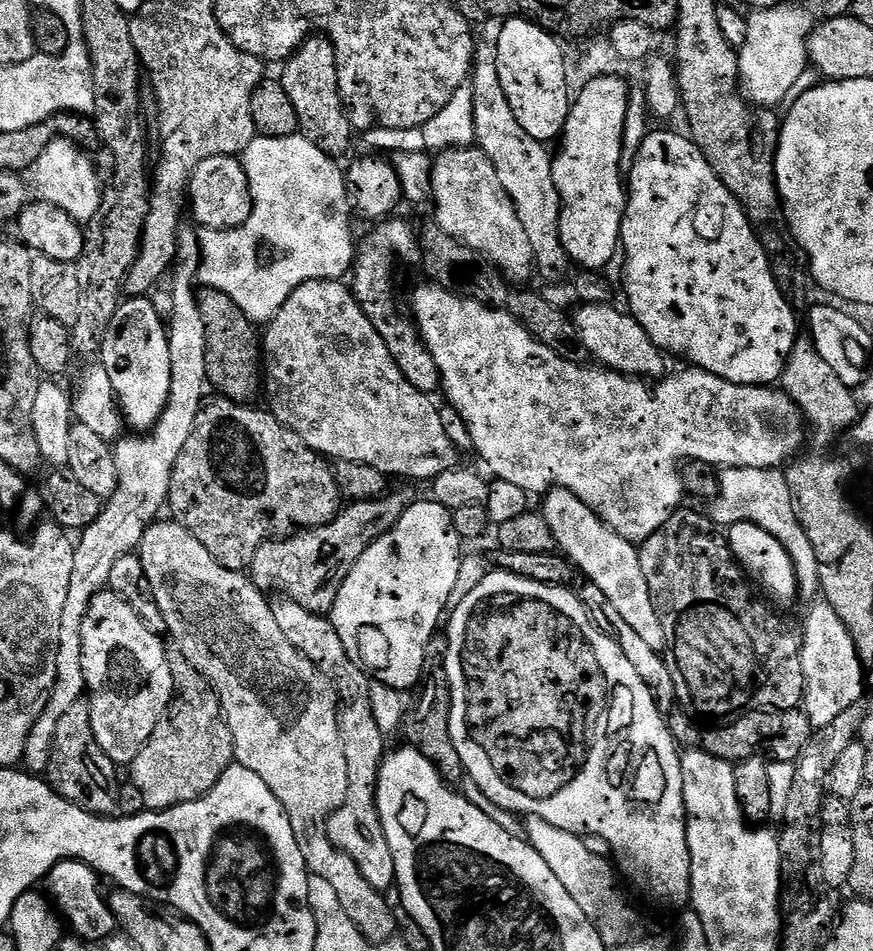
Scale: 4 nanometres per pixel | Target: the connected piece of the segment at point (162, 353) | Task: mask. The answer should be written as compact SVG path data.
M128 298L121 303L98 355L99 363L104 365L106 374L110 374L110 386L123 419L132 430L155 428L172 396L168 330L150 301L148 298Z

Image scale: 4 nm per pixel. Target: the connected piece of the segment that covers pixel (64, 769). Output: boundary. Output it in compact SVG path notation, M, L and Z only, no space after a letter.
M80 702L67 708L58 718L58 726L54 730L52 757L48 763L46 773L46 779L53 790L63 800L69 800L71 804L78 806L82 810L97 814L112 814L115 813L116 808L116 784L112 781L116 776L116 772L118 772L117 764L104 753L102 746L98 746L98 742L94 738L88 708Z

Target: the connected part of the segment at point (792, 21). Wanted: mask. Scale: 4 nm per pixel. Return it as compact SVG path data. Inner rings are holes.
M782 2L776 8L761 8L748 16L746 42L738 49L740 83L745 97L755 107L772 110L784 104L790 86L810 67L808 37L818 18L800 4Z

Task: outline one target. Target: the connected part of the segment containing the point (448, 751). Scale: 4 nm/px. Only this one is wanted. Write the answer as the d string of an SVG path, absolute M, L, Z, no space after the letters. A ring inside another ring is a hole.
M436 631L426 646L426 658L422 666L419 692L420 701L416 709L409 711L403 718L402 735L411 747L417 748L431 764L436 766L440 777L449 782L464 780L466 773L462 766L462 758L458 758L458 750L454 750L454 738L450 738L450 682L444 669L444 655L448 649L448 637L443 631ZM424 688L424 689L423 689Z

